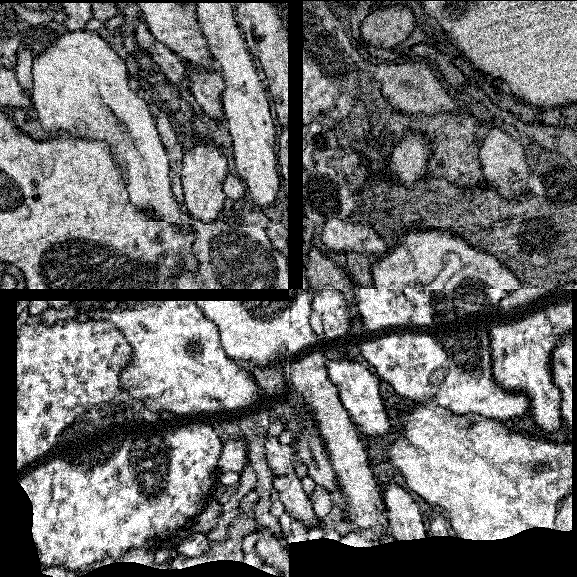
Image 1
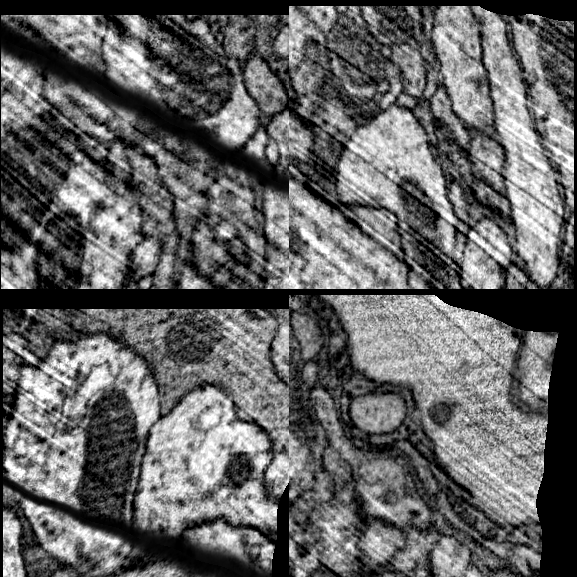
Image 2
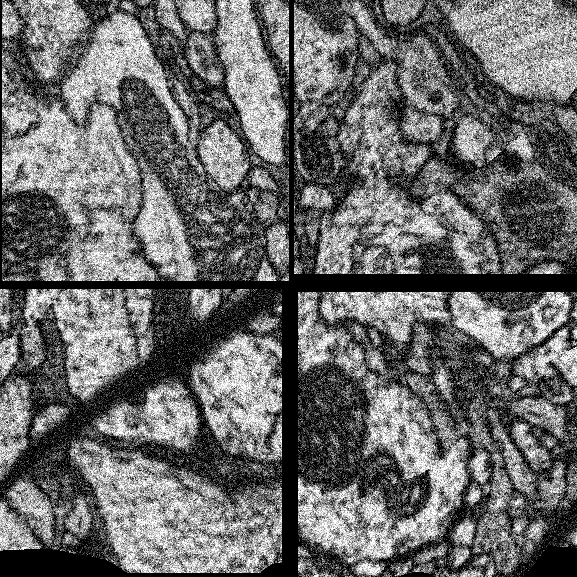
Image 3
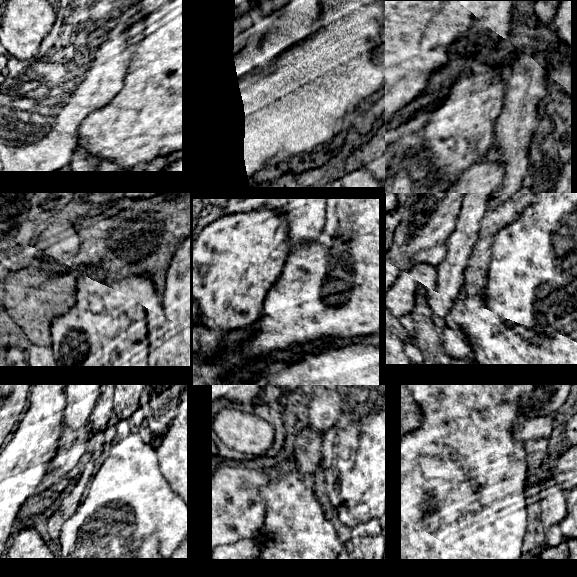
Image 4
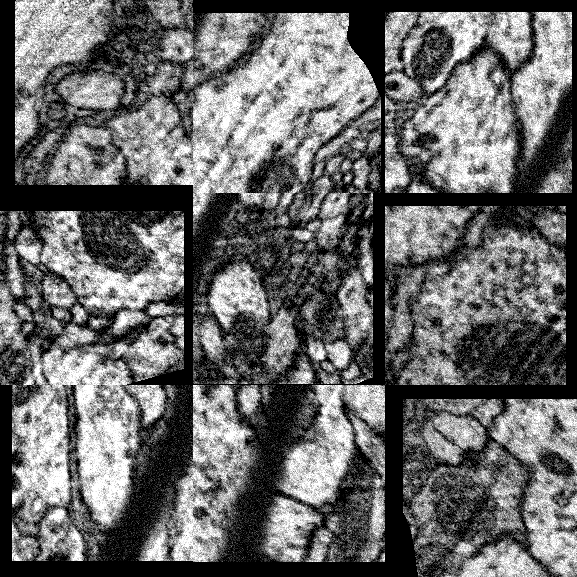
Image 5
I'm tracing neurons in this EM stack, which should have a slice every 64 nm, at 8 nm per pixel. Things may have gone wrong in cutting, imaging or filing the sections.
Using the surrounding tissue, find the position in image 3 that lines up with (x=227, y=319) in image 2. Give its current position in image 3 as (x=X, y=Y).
(x=556, y=202)

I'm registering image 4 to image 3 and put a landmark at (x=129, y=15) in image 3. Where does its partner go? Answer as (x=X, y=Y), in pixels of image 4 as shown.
(x=129, y=433)

